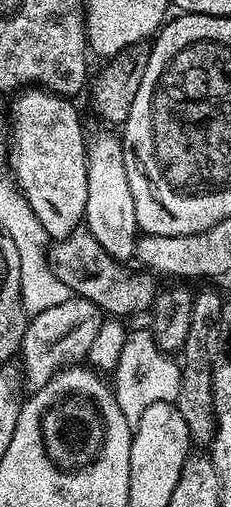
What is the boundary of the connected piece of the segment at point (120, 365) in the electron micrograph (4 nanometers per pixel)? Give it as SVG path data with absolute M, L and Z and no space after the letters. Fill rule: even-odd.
M146 327L139 328L127 336L127 341L119 348L119 361L115 364L115 380L113 379L113 391L117 398L117 406L121 406L121 414L125 414L125 422L133 426L141 422L141 414L153 402L176 403L179 398L179 377L181 368L175 364L168 353L163 352L153 338L153 334Z

